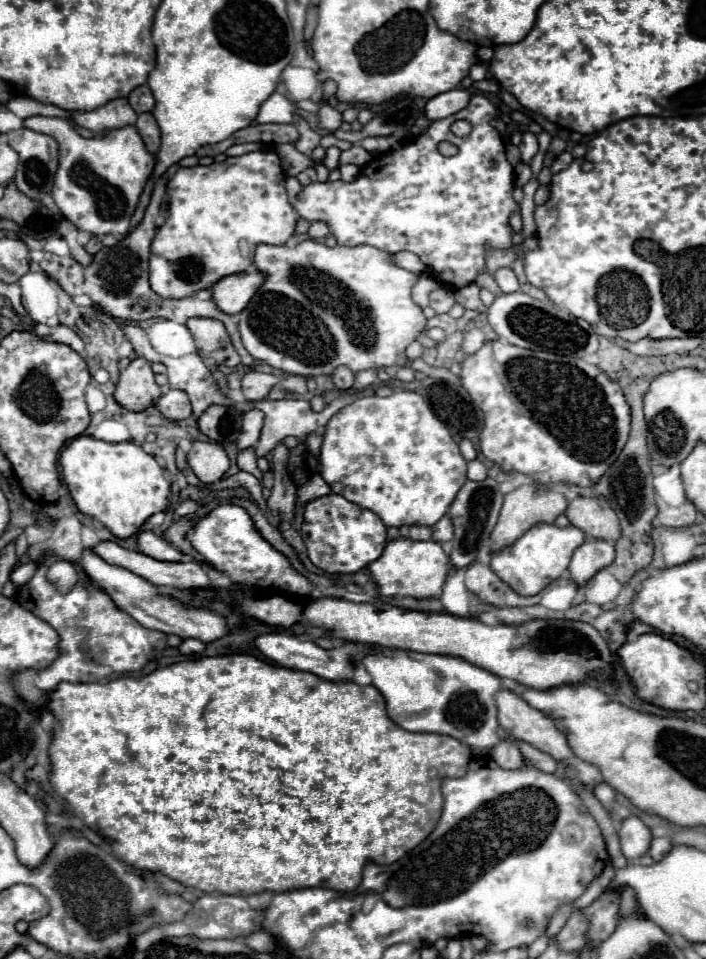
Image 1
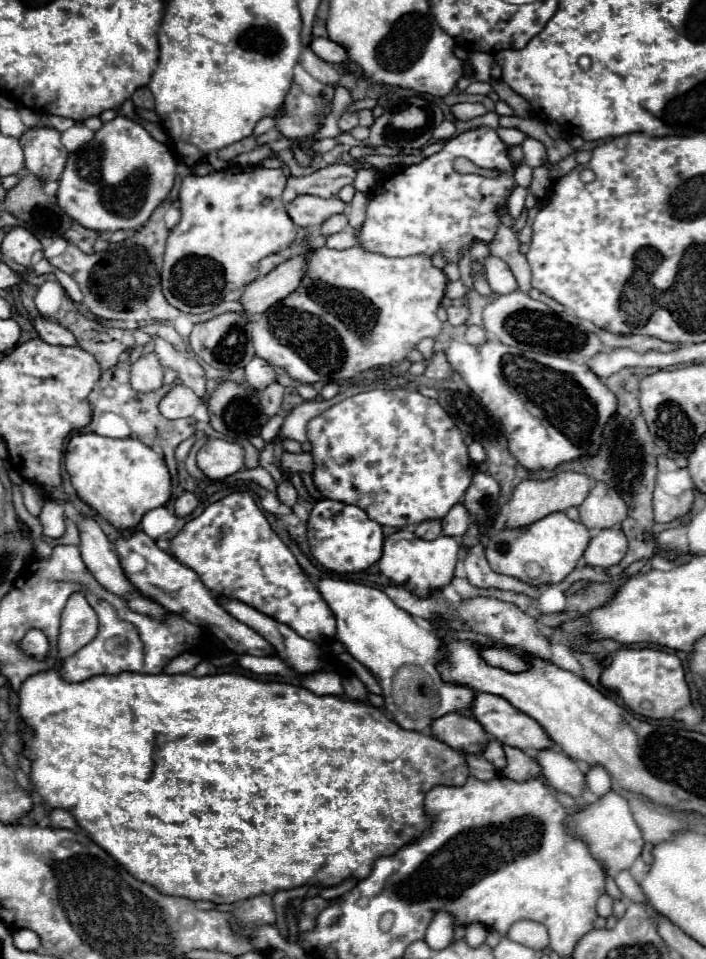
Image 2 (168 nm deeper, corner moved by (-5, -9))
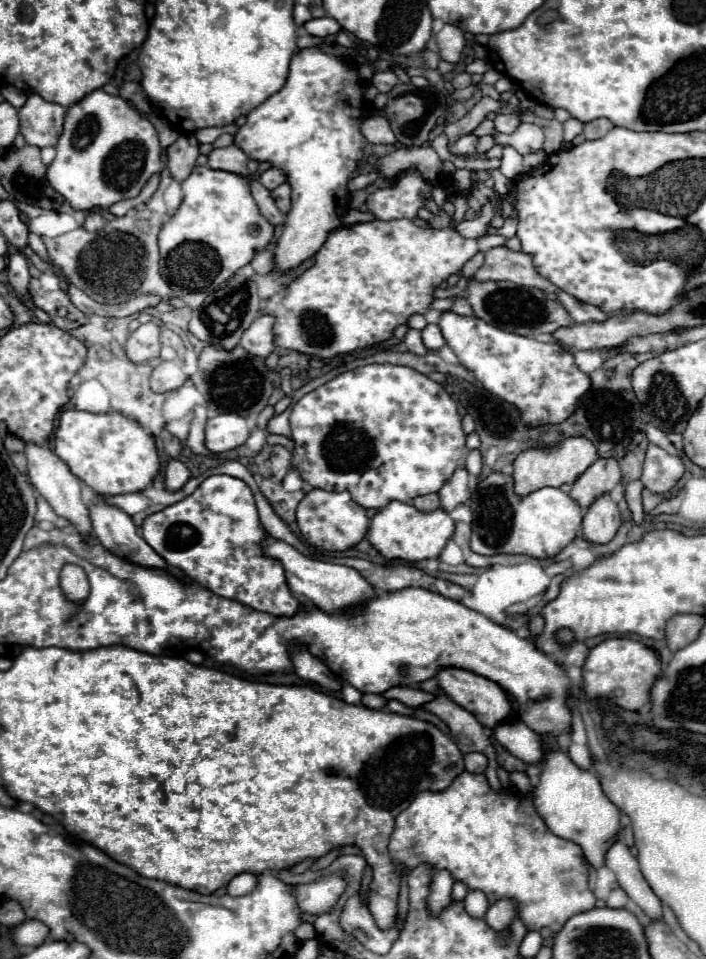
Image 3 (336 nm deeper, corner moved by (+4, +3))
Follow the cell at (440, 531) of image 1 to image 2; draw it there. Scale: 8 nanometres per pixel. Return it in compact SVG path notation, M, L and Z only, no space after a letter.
M457 503L443 517L443 535L451 535L451 537L465 535L467 527L469 527L469 521L471 521L471 517L467 515L467 507L463 507L463 503Z

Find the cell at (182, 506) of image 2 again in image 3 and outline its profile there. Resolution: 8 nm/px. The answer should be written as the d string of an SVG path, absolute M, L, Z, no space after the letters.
M170 459L168 467L166 467L166 479L164 479L166 489L168 491L180 491L188 479L190 479L190 471L186 469L186 465L176 461L176 459Z

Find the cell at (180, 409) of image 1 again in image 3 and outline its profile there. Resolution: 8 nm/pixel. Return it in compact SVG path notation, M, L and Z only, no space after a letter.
M164 361L158 367L154 367L150 377L150 387L154 393L168 393L186 383L188 375L182 371L182 367L176 361Z

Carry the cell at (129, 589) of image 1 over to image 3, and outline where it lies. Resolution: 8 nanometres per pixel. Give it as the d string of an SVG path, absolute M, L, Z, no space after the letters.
M26 443L24 449L26 457L28 457L28 477L30 483L40 491L40 495L52 505L52 509L68 519L72 523L72 527L84 537L84 541L88 541L88 537L92 535L92 521L90 521L90 511L88 507L82 503L80 499L80 481L70 473L70 469L66 467L66 463L48 447L40 447L40 445L32 445Z

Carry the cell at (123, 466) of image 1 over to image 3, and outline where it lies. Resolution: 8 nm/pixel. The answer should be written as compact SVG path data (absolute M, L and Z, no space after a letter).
M78 409L62 411L54 449L70 471L102 497L144 491L160 469L154 437L120 413L94 415Z

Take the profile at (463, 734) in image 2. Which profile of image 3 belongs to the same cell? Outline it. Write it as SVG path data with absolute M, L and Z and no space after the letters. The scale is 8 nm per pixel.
M392 687L392 689L384 691L382 695L386 699L398 699L400 703L404 703L406 707L412 707L412 709L420 709L422 705L434 701L432 693L426 693L426 691L420 691L414 687Z

